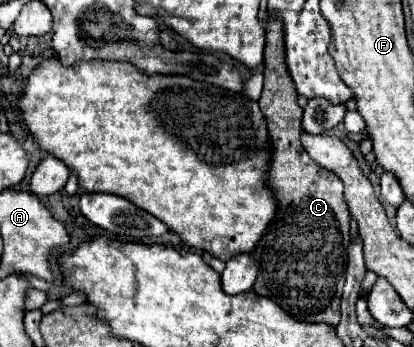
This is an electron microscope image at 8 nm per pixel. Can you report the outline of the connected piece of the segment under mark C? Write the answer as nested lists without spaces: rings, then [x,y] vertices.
[[[268,17],[264,91],[258,103],[272,141],[272,161],[266,177],[278,209],[260,243],[250,253],[260,267],[254,291],[272,299],[298,321],[328,323],[336,327],[340,321],[340,299],[348,265],[350,215],[344,201],[342,181],[332,171],[312,161],[300,143],[302,109],[296,99],[296,87],[292,87],[292,79],[288,79],[288,71],[284,67],[284,39],[280,21]]]

